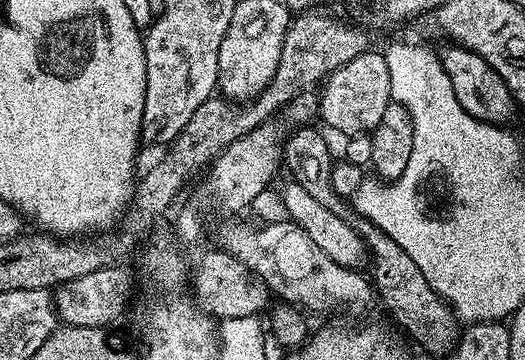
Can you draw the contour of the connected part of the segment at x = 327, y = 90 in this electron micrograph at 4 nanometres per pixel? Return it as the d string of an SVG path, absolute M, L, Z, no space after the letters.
M379 50L363 51L362 54L354 57L354 61L346 61L346 65L331 72L328 78L323 80L319 91L318 115L324 118L326 126L341 131L344 137L372 132L378 121L382 121L382 113L386 113L386 105L393 102L390 69L386 57Z

